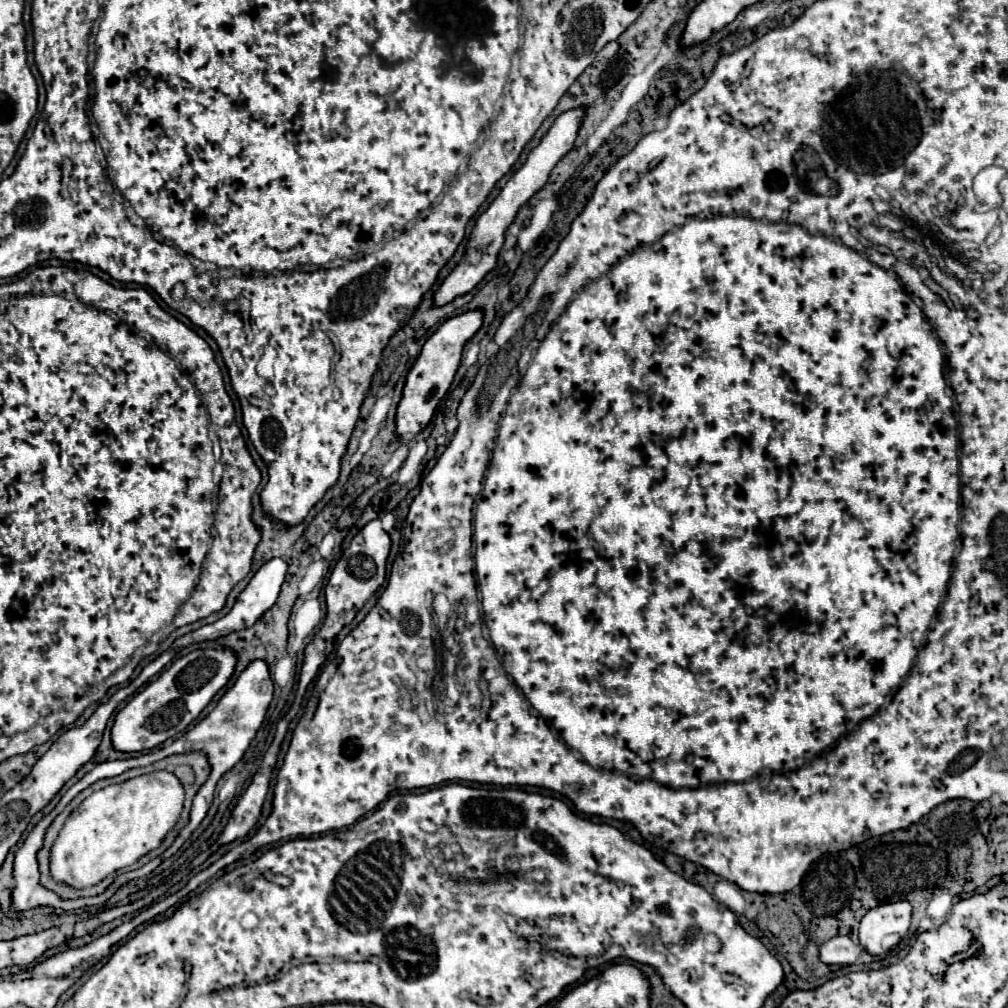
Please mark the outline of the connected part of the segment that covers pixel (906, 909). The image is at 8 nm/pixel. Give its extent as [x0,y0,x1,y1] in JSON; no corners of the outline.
[859,901,911,957]

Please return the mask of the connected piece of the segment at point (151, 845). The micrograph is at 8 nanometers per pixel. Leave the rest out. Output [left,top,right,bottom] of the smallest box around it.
[49,769,185,889]

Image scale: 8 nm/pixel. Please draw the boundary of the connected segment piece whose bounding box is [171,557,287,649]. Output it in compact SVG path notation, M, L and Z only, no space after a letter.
M283 557L271 559L269 563L265 563L265 565L253 575L253 579L249 581L247 589L239 595L239 599L237 599L237 603L235 603L235 607L231 609L229 615L225 615L223 619L219 619L219 621L215 621L215 623L211 623L211 625L205 625L205 627L193 631L193 633L183 635L181 639L177 639L177 641L173 643L171 649L181 649L181 647L185 647L185 645L189 645L189 643L215 641L215 639L219 639L219 637L225 637L225 635L233 633L233 631L241 631L241 629L253 627L255 621L265 613L265 609L271 609L271 607L275 605L275 601L277 601L277 597L279 597L279 593L281 593L281 585L283 585L283 581L285 581L285 573L287 573L287 561L285 561Z

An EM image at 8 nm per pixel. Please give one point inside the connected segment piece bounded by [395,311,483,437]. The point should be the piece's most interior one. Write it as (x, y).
(429, 379)

